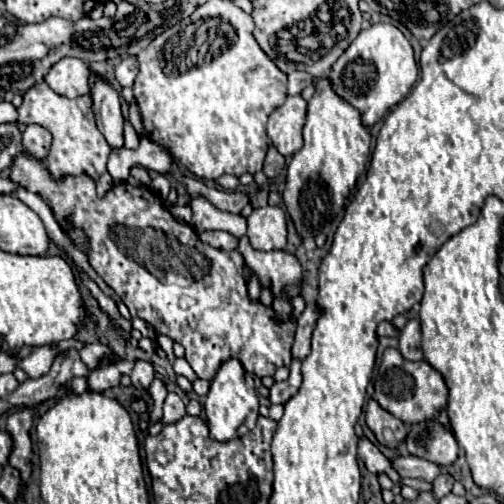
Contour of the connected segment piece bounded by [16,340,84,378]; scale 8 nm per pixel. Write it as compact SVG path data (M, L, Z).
M62 340L60 344L54 344L54 346L40 346L40 348L34 348L28 356L20 358L16 362L16 366L22 368L30 378L38 378L38 376L44 376L50 370L56 354L60 354L62 350L82 348L82 346L84 344L78 342L78 340Z

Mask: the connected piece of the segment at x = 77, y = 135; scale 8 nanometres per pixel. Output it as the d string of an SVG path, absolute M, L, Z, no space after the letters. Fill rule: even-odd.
M46 82L36 84L24 94L22 104L18 106L18 122L20 124L40 124L52 134L52 148L46 158L48 172L54 180L62 180L66 176L90 176L92 180L100 180L106 172L106 162L110 156L110 146L104 136L96 128L94 108L92 108L92 90L74 100L56 94Z

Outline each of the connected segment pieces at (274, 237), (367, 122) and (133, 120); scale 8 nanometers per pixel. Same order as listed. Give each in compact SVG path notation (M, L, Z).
M264 206L248 216L248 238L256 250L284 250L286 234L286 212L280 206Z
M388 22L372 24L368 30L362 30L354 44L348 48L344 60L336 60L330 72L330 80L338 96L354 104L362 112L364 126L372 126L386 116L388 110L398 104L406 92L418 80L418 64L414 58L414 48L400 28Z
M136 103L129 105L129 121L139 136L144 134L141 114Z

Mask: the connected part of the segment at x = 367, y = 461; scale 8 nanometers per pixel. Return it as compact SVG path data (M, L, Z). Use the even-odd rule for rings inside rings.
M366 438L358 440L358 456L362 458L362 462L368 468L368 472L372 472L372 474L386 474L394 484L400 480L398 472L390 464L390 460L370 440L366 440Z

